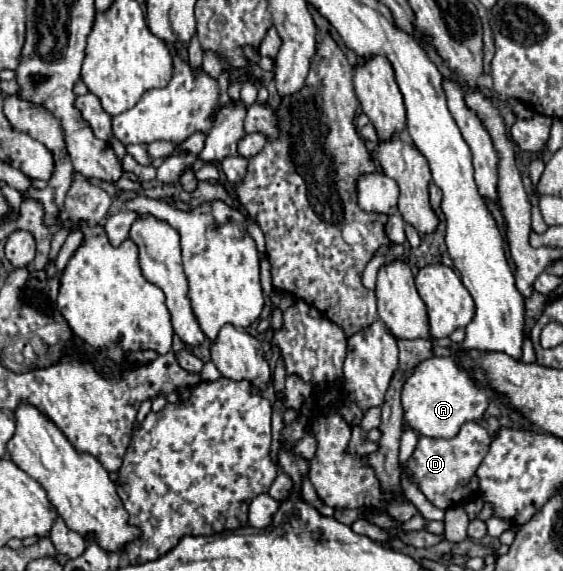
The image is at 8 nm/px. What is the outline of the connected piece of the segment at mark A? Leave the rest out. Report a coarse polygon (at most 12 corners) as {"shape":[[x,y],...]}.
{"shape":[[451,358],[419,362],[401,388],[405,422],[453,438],[489,394]]}

